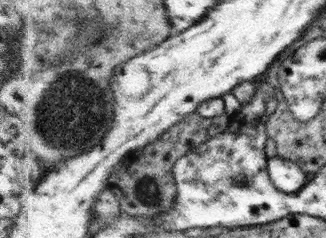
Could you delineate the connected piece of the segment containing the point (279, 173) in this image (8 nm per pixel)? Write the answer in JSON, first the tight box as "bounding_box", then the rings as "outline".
{"bounding_box":[268,156,310,195],"outline":[[[279,156],[271,157],[268,162],[270,178],[279,191],[297,195],[310,180],[298,163]]]}

